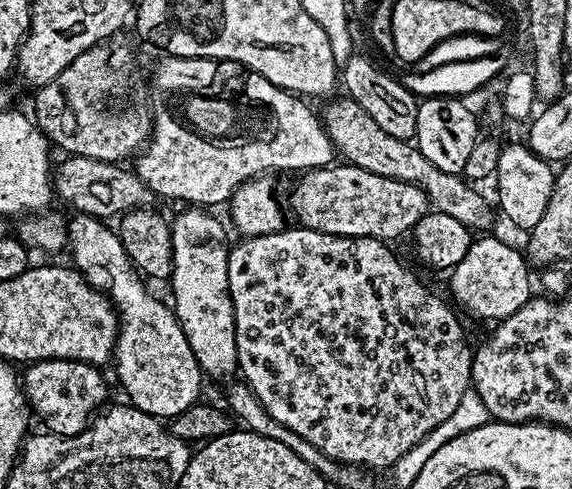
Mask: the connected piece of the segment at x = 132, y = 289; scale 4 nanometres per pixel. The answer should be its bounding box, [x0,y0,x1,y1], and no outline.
[67,213,203,420]

